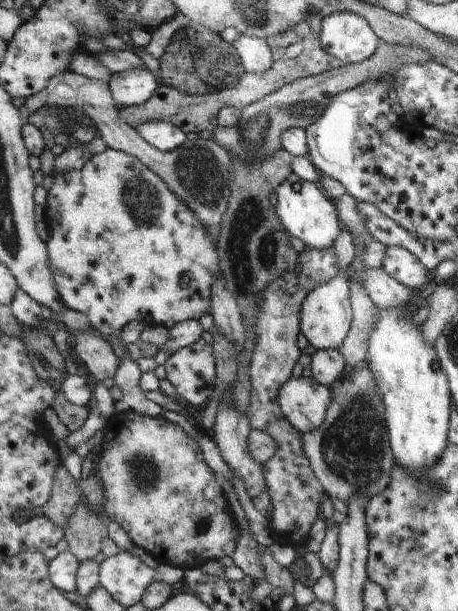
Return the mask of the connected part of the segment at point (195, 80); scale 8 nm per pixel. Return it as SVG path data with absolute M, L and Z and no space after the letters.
M195 21L175 32L158 63L160 85L190 95L216 93L234 86L246 72L234 45L226 42L218 32Z

